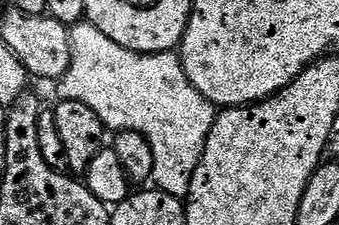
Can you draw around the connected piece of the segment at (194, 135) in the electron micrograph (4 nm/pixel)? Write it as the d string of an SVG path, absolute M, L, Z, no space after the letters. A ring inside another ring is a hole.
M82 20L70 29L71 36L71 68L56 83L57 98L60 101L79 100L87 104L87 108L95 111L95 116L103 120L106 131L120 132L130 130L139 132L151 144L151 152L155 156L155 168L152 181L156 189L167 192L171 196L184 199L189 193L191 176L195 168L199 168L199 160L203 156L203 148L207 144L207 136L211 136L211 128L215 124L219 110L213 105L199 88L191 82L183 64L180 53L136 54L133 50L115 44L99 28L95 28Z

